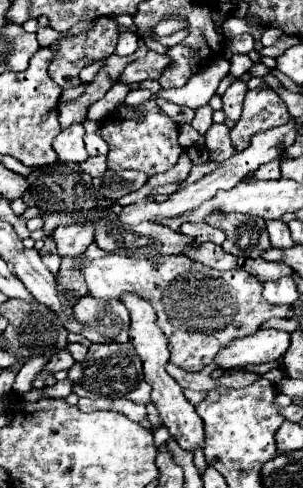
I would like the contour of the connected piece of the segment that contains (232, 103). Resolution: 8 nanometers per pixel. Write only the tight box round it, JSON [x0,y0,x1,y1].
[222,81,248,121]

